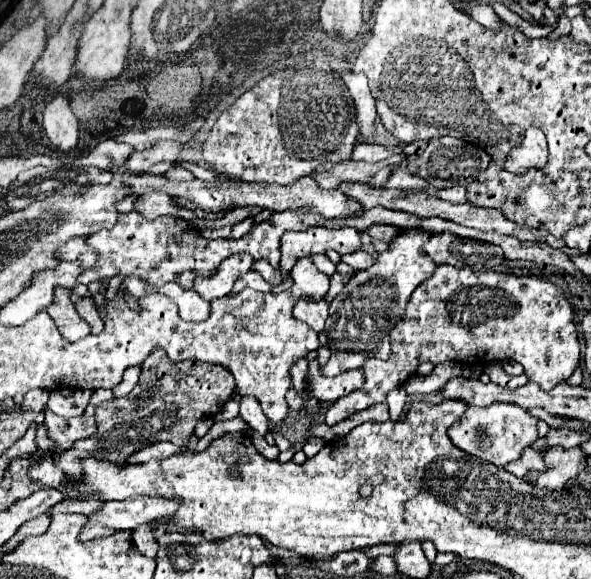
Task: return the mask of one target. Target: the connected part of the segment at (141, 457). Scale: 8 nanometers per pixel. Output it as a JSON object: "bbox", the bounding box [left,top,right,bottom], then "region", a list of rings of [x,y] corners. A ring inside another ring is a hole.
{"bbox":[127,442,181,464],"region":[[[159,442],[159,444],[151,444],[139,452],[135,452],[135,456],[131,456],[127,462],[129,464],[145,464],[149,460],[163,460],[163,458],[169,458],[173,454],[181,452],[179,446],[171,444],[171,442]]]}

